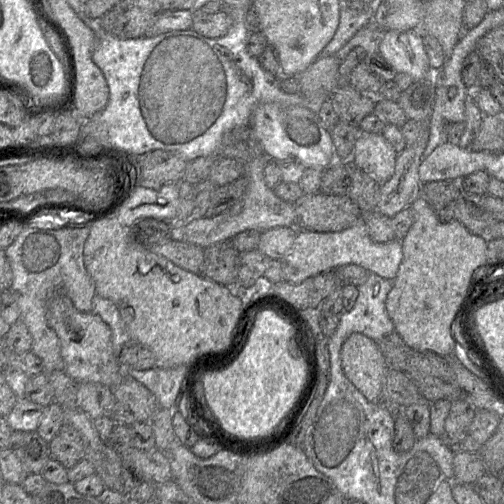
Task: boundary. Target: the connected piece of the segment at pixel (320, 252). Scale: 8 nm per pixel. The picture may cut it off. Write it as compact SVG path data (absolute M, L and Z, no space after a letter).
M365 215L349 228L339 232L298 231L292 247L280 260L283 279L291 283L300 283L322 272L354 264L363 267L369 273L375 273L385 279L394 279L403 259L401 240L377 243L368 233Z

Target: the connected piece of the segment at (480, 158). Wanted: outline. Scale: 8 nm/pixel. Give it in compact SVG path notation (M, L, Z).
M444 141L422 160L418 173L421 184L431 181L460 181L466 176L486 170L493 152L464 149Z

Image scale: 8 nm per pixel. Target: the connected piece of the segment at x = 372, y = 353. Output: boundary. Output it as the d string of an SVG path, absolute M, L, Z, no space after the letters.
M361 333L351 334L342 345L341 363L354 386L369 401L379 403L387 366L378 344Z

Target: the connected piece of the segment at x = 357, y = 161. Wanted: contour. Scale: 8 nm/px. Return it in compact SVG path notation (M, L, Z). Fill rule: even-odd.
M359 133L349 163L380 185L391 178L398 153L382 133Z

